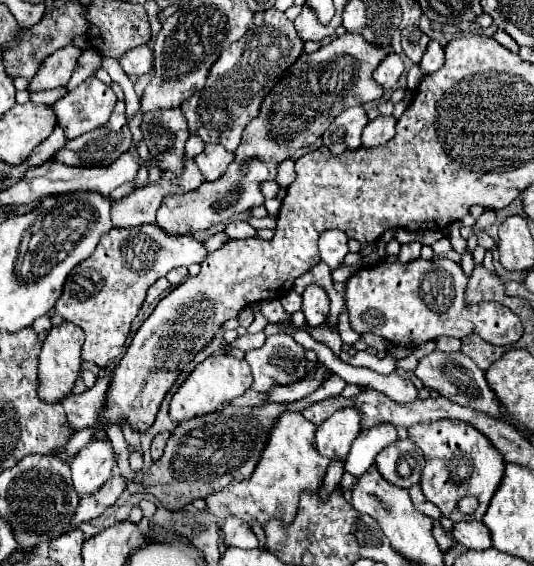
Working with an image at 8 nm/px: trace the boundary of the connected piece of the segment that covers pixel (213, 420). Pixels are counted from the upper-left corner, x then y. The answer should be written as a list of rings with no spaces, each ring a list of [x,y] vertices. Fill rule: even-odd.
[[[330,374],[330,378],[326,378],[314,394],[310,394],[306,400],[302,398],[300,402],[274,402],[244,408],[226,404],[224,408],[212,414],[198,416],[178,424],[164,448],[162,458],[156,460],[142,478],[146,492],[152,494],[164,508],[180,510],[192,504],[196,498],[206,498],[210,494],[216,494],[218,490],[224,490],[224,486],[228,486],[234,480],[248,478],[254,472],[254,466],[258,464],[258,458],[266,446],[266,438],[270,436],[270,426],[274,424],[276,414],[284,414],[286,410],[302,412],[306,406],[314,402],[338,396],[344,386],[346,382],[338,374]]]

